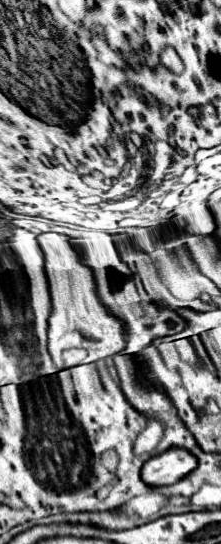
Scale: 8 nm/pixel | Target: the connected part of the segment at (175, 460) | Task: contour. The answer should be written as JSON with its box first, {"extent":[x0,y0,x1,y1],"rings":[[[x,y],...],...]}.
{"extent":[141,449,197,487],"rings":[[[169,449],[151,457],[141,469],[141,481],[149,487],[173,485],[197,467],[197,459],[185,449]]]}

